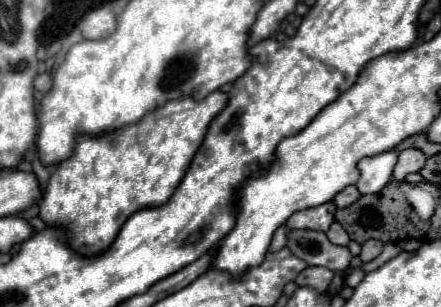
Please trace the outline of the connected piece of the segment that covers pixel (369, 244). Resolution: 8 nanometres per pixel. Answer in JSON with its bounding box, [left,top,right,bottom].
[360,239,384,263]

